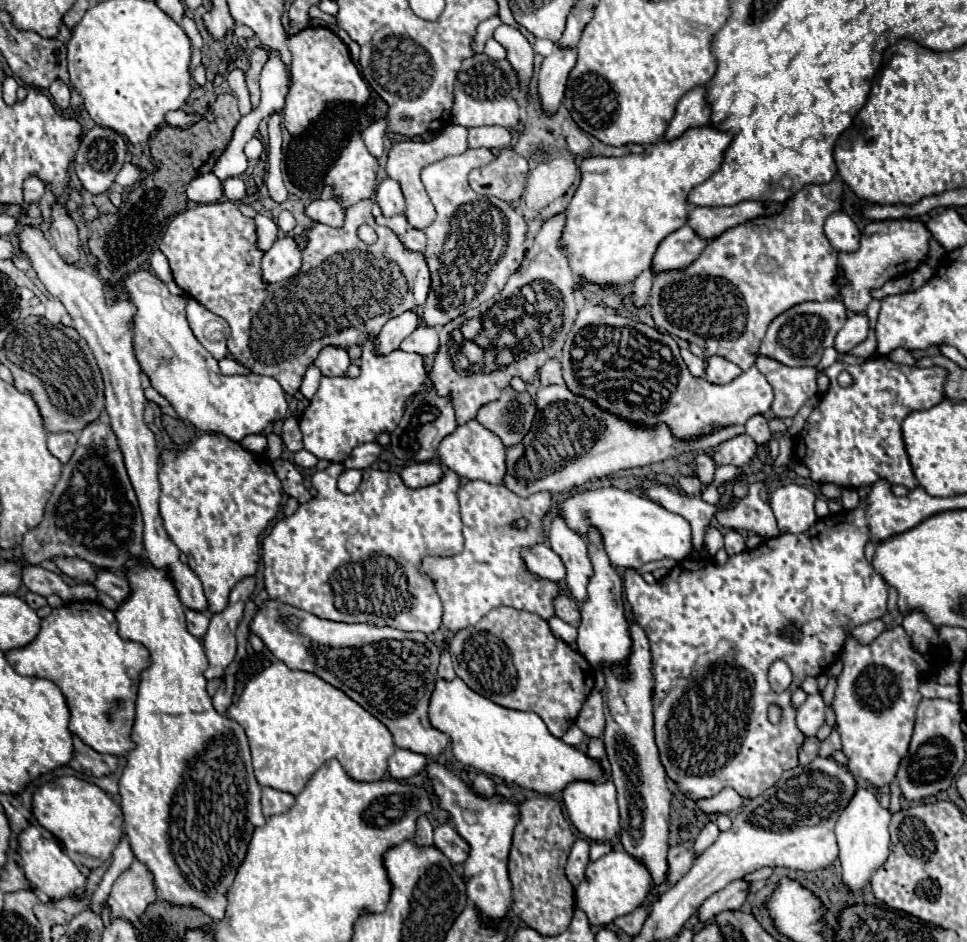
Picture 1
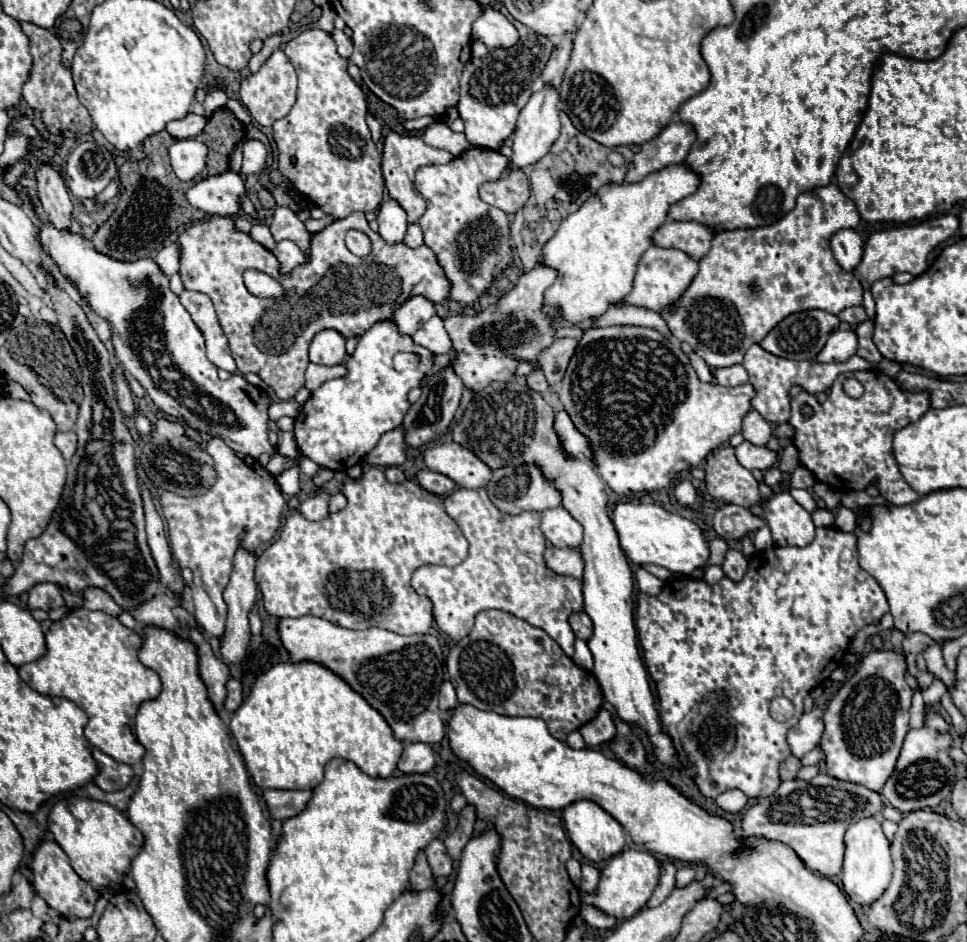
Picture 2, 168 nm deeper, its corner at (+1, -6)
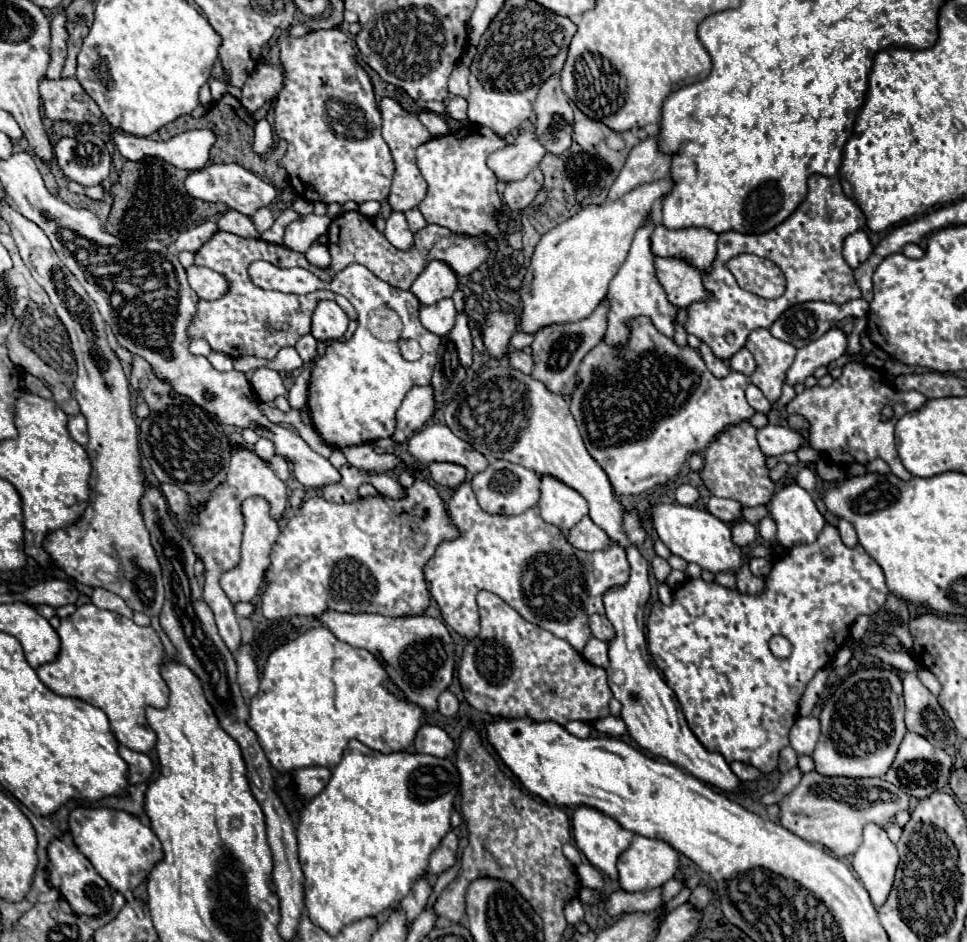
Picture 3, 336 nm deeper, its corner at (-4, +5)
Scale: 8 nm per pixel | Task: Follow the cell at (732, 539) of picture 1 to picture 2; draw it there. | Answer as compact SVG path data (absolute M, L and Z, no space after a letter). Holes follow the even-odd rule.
M730 549L726 553L726 561L724 561L724 567L722 569L724 569L724 575L730 577L732 581L742 581L744 573L748 569L748 559L740 551Z

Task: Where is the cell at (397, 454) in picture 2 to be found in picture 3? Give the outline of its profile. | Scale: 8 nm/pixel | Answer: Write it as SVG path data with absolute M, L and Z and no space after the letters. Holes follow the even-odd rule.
M415 386L407 392L401 408L397 410L397 426L391 436L395 444L407 442L425 422L433 416L435 400L431 386Z

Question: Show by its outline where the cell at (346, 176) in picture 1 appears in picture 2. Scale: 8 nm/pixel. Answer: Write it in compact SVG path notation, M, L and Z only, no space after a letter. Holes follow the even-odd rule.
M310 29L300 33L296 39L286 43L286 57L298 73L298 99L290 113L272 125L272 137L278 145L278 169L294 183L294 187L310 197L324 213L334 219L348 217L354 211L376 211L384 197L384 177L380 169L380 151L372 141L370 129L366 125L366 95L354 83L346 71L346 59L338 55L334 39L320 29Z

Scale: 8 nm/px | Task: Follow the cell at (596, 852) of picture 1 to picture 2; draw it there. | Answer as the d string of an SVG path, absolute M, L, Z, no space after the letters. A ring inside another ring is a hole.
M584 863L582 865L582 881L580 881L580 891L582 893L596 893L596 887L598 887L598 879L600 879L600 873L598 869L592 865L592 863Z

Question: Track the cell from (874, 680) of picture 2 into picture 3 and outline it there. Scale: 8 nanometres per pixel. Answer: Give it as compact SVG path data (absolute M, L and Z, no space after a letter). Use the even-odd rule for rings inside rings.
M865 668L845 678L819 714L821 736L813 752L815 770L823 776L885 776L907 734L903 684L895 668Z

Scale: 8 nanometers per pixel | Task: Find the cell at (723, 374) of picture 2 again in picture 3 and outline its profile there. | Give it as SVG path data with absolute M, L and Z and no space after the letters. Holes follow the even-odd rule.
M741 348L741 350L729 360L729 366L731 366L731 370L735 370L735 372L741 372L741 374L745 374L745 376L751 376L751 372L755 370L755 360L753 360L753 356L751 356L751 352L749 352L747 348Z

